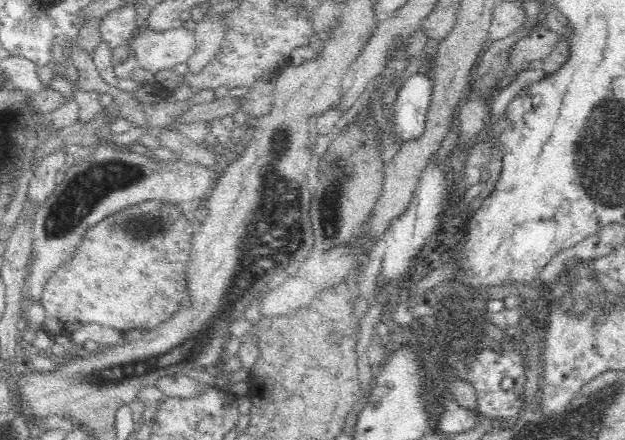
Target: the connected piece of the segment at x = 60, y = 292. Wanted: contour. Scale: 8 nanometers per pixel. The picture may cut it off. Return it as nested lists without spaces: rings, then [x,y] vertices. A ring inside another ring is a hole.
[[[151,200],[117,211],[117,215],[113,213],[103,223],[97,223],[95,229],[89,229],[73,257],[58,267],[46,281],[40,301],[47,316],[44,331],[54,340],[59,336],[69,339],[77,329],[91,324],[99,323],[119,331],[150,330],[157,328],[165,319],[171,319],[173,313],[177,313],[179,305],[187,298],[183,271],[185,263],[189,261],[189,237],[193,235],[189,219],[194,221],[190,213],[183,215],[173,204]]]

